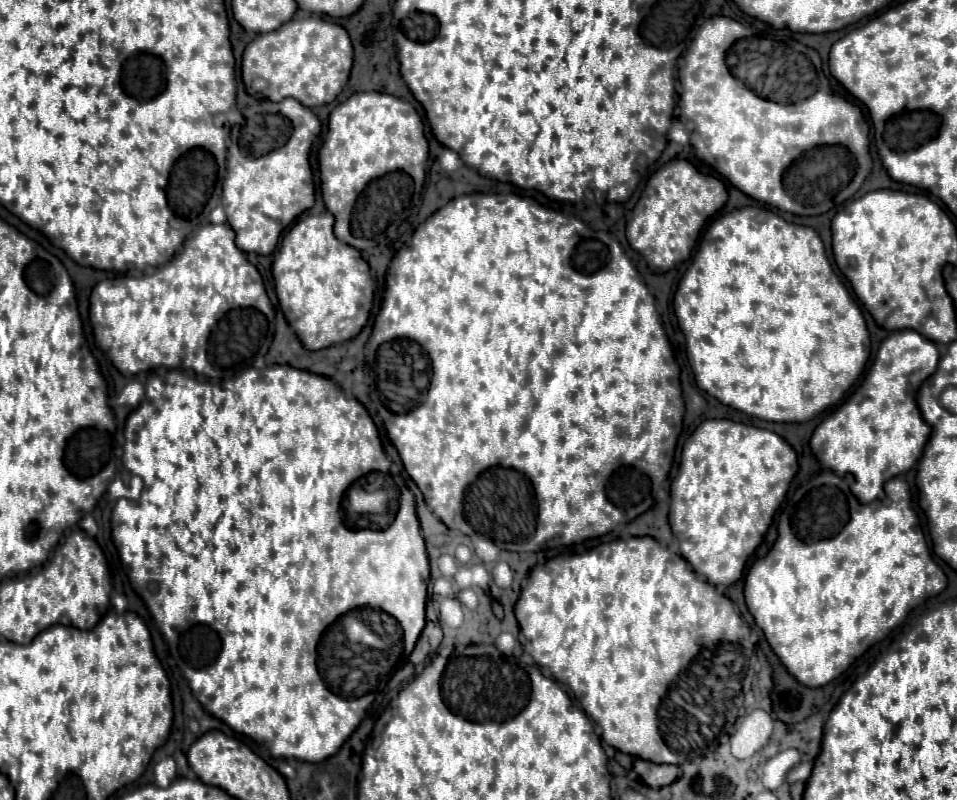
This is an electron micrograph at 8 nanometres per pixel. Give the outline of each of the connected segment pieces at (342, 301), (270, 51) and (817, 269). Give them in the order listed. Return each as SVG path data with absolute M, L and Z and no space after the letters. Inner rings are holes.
M329 212L305 216L285 232L271 272L279 306L307 350L351 340L369 320L375 290L369 266L359 250L333 236L333 216Z
M307 16L293 18L275 32L259 34L243 52L241 76L245 90L251 94L255 94L251 90L251 82L255 76L259 76L269 82L269 88L263 90L263 98L283 100L291 96L305 108L315 108L337 98L349 78L351 62L353 48L347 32L339 24L327 22L319 16Z
M755 206L739 208L739 210L733 210L733 212L727 212L719 218L715 218L707 226L707 230L701 238L699 250L695 254L695 260L679 282L677 296L675 296L675 312L677 312L677 320L679 320L681 330L689 338L693 338L693 342L689 342L689 348L687 348L687 358L689 358L689 366L695 374L697 386L703 386L705 392L709 396L717 398L721 404L731 406L739 412L749 414L749 416L767 420L767 422L807 422L813 416L817 416L819 412L827 410L829 406L839 404L841 398L845 396L845 392L851 388L851 384L863 372L863 366L869 358L869 344L871 342L869 342L869 332L867 332L861 308L849 296L845 284L833 272L833 268L825 256L823 242L817 236L817 232L813 228L807 228L807 226L789 224L781 216L777 216L765 208L755 208Z

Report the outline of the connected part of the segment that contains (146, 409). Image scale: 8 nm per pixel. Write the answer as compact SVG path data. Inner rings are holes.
M269 366L263 370L251 368L251 370L245 370L241 376L237 376L229 382L223 382L223 384L199 382L195 376L189 376L187 372L173 370L173 372L168 372L166 378L153 376L147 380L145 398L127 416L123 434L125 434L123 482L127 486L131 476L139 476L143 480L143 492L137 500L127 500L127 498L117 500L113 514L111 514L113 544L119 552L121 562L129 568L129 582L131 582L133 590L147 604L163 638L167 640L171 656L175 658L183 676L189 680L193 696L197 696L201 706L211 716L223 720L231 730L245 734L245 736L253 738L257 744L265 746L273 758L297 758L303 762L319 762L319 760L325 760L327 756L333 756L335 752L339 752L339 748L345 744L345 740L359 726L359 722L363 720L363 714L375 700L375 692L381 692L381 688L385 686L385 682L389 682L393 672L379 672L379 664L375 664L375 656L371 656L371 652L367 652L367 648L363 648L363 646L351 644L351 646L343 646L339 650L323 646L323 640L319 640L321 634L325 638L323 630L357 607L364 606L391 612L391 616L395 616L395 620L403 628L403 644L405 644L403 652L411 654L411 650L425 626L429 560L427 560L425 542L423 542L421 530L419 530L417 506L413 493L403 487L399 500L399 488L393 484L391 492L389 492L387 512L381 514L383 518L391 518L389 512L397 508L395 522L391 522L387 530L343 528L341 501L350 485L357 478L373 471L390 472L391 462L385 458L385 452L383 452L383 446L381 446L381 440L379 440L379 434L377 434L377 428L375 428L371 416L367 414L363 404L359 404L353 398L347 400L345 394L341 392L341 388L333 380L311 374L311 372L297 370L291 366ZM317 656L323 656L323 660L339 660L339 664L347 664L347 668L351 668L351 672L359 672L359 686L337 686L337 688L333 688L331 684L325 686L325 682L321 680L321 676L317 672L317 664L315 664ZM359 688L363 688L363 692L367 692L371 688L373 693L361 696Z

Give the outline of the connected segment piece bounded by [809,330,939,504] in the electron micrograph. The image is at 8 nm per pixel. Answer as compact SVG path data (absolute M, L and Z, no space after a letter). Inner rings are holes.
M915 330L893 332L881 342L863 384L815 428L809 440L815 458L837 476L851 474L851 492L861 504L875 500L887 480L905 474L921 456L931 428L921 418L915 392L935 372L937 362L939 352L931 340Z

